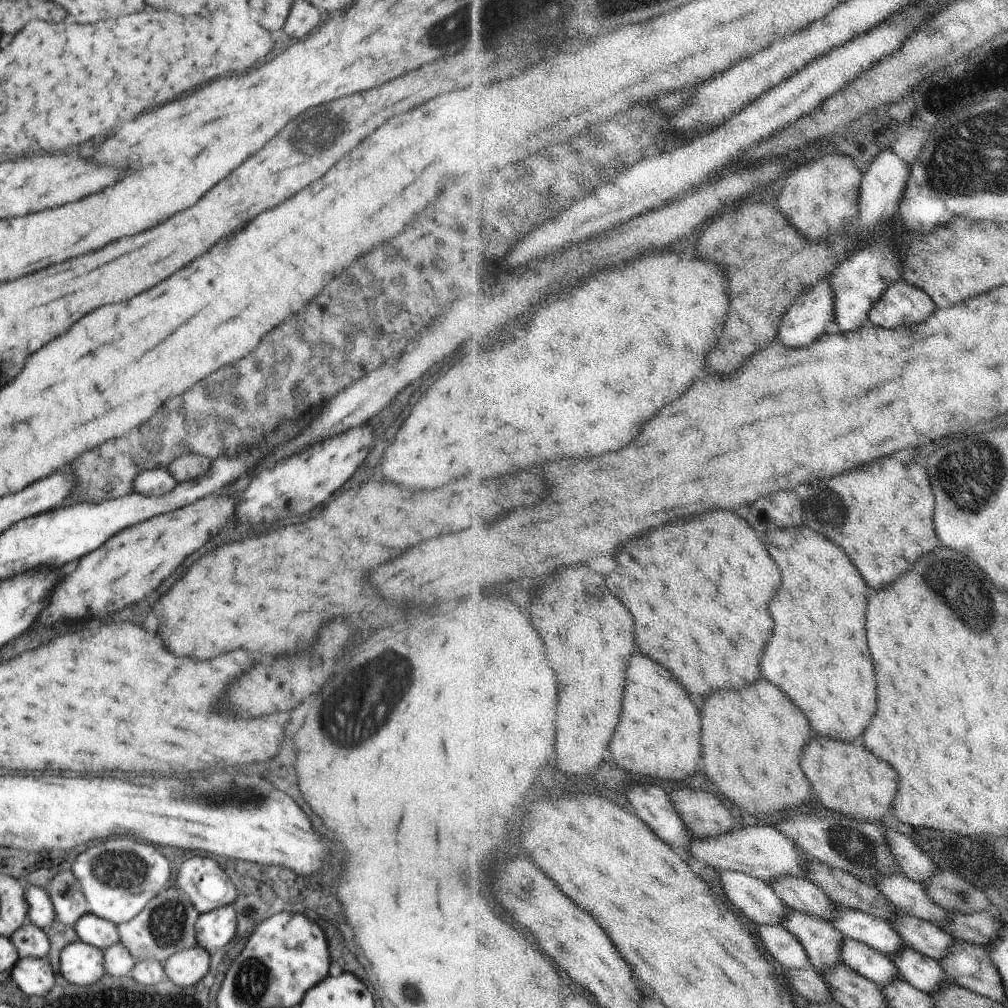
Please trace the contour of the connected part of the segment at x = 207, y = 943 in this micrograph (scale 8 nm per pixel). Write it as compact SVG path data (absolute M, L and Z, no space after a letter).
M233 904L199 913L195 930L197 945L212 954L232 942L232 938L236 936L236 927L236 910Z

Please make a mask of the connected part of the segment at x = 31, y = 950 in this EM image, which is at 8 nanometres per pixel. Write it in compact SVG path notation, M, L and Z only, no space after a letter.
M26 922L10 938L18 951L19 958L46 958L49 953L49 938L38 925Z

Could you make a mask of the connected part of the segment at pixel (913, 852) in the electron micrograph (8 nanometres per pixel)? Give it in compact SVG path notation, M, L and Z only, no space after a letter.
M886 829L885 833L891 853L898 861L901 870L910 875L910 878L920 883L939 869L934 861L914 844L912 838L908 838L898 830Z

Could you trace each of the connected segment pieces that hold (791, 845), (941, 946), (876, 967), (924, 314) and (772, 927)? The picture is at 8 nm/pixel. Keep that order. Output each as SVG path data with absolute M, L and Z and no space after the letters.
M773 824L741 825L727 833L708 838L695 833L694 836L691 846L693 853L690 858L709 863L709 866L719 872L742 871L766 882L788 875L807 878L809 873L805 868L805 864L810 861L808 853L793 837L779 831Z
M900 911L889 923L903 936L908 947L938 962L947 953L949 946L956 942L938 926L910 913Z
M844 937L841 949L841 960L845 965L881 986L885 987L896 979L904 979L890 956L874 950L865 942Z
M900 280L882 295L870 318L884 328L900 328L924 322L934 310L936 306L924 290Z
M756 923L757 932L766 946L766 950L786 970L804 968L810 965L810 958L806 947L800 939L784 925L772 923Z

